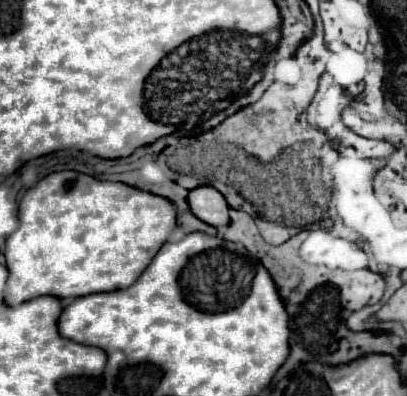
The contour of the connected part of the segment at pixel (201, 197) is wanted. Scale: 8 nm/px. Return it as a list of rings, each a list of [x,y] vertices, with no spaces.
[[[197,187],[189,191],[187,203],[191,213],[211,227],[223,227],[229,223],[229,205],[213,187]]]

